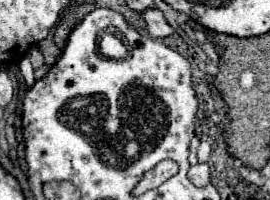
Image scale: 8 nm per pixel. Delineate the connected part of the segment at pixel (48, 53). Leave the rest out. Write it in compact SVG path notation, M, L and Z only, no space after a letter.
M42 41L40 45L40 51L42 51L42 55L44 55L44 59L46 59L46 65L50 65L50 63L54 63L56 61L56 57L58 57L58 49L54 47L54 43L52 41Z

